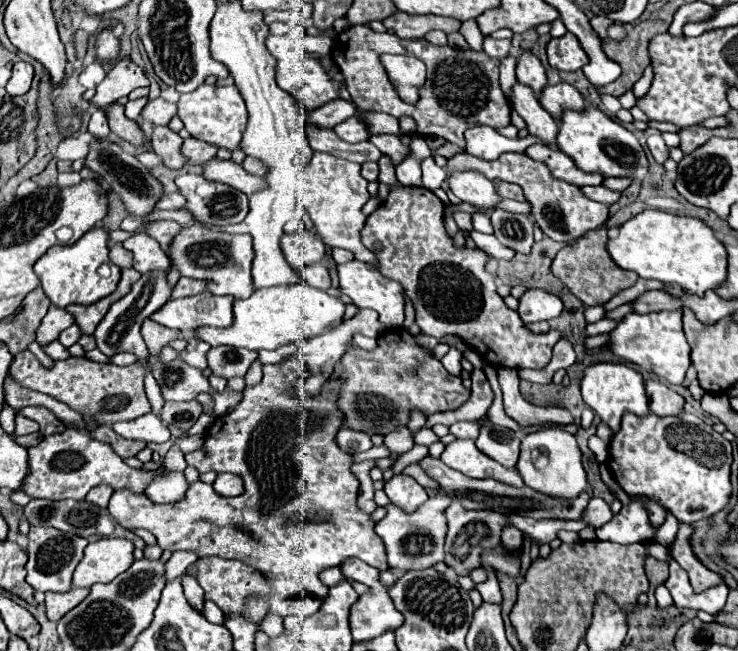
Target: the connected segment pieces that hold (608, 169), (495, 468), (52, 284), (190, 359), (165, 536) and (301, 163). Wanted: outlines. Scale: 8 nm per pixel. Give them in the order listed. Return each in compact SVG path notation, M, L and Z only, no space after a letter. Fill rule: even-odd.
M595 107L585 109L581 115L575 111L567 111L567 115L561 117L559 135L557 135L557 147L569 155L575 165L585 173L601 173L605 177L635 177L635 171L639 167L647 167L647 157L639 141L631 131L627 131L617 121L609 119L605 113L601 113Z
M455 439L451 445L445 447L441 461L445 465L449 465L451 469L461 471L467 477L475 477L475 479L499 479L507 485L513 487L523 487L523 479L517 469L505 469L503 465L499 465L497 461L493 461L491 457L487 457L485 453L481 453L475 447L475 441L467 439Z
M95 227L91 231L87 231L79 241L75 241L73 245L55 245L51 247L33 267L35 275L41 281L41 289L45 291L45 295L51 299L51 303L55 307L65 309L71 303L77 305L91 305L107 295L111 295L119 283L121 277L121 269L111 265L109 261L109 249L107 249L107 241L109 241L109 231L105 231L103 227ZM101 263L109 263L111 265L111 275L107 279L97 275L97 267Z
M189 337L187 339L187 347L183 351L179 351L179 359L183 359L185 363L191 363L191 367L199 367L205 369L207 361L205 361L205 353L211 349L209 343L203 343L199 337Z
M289 357L289 359L281 361L281 363L263 365L263 379L261 379L261 383L257 383L255 387L245 389L241 403L239 403L229 415L223 415L223 417L217 417L217 419L215 419L215 423L213 423L213 425L207 429L207 433L205 433L205 443L203 443L201 449L197 449L197 451L185 455L187 465L195 467L199 473L215 471L215 473L235 473L235 475L239 475L239 477L243 479L243 483L245 483L245 493L243 493L243 495L239 495L239 497L221 497L221 495L217 495L217 493L213 491L213 487L209 487L209 485L197 481L197 483L193 483L193 485L189 487L187 497L185 497L181 503L175 503L175 505L155 505L155 503L151 503L145 495L131 495L129 491L115 491L115 493L111 495L111 499L109 499L109 513L111 513L111 517L113 517L121 527L125 527L125 529L149 529L149 531L157 537L157 543L159 543L159 547L161 547L163 551L165 551L165 549L169 549L169 551L187 549L187 551L193 551L199 559L203 559L203 557L239 559L239 561L247 563L249 567L255 567L255 569L257 569L259 573L263 573L265 577L275 577L275 589L279 589L281 595L283 595L283 593L285 593L285 595L307 593L307 595L325 599L329 589L319 581L319 571L325 571L325 569L329 569L329 567L341 565L341 563L343 563L345 559L349 559L349 557L359 557L361 561L365 561L365 563L369 563L369 565L373 565L373 567L377 567L377 569L387 569L385 545L383 545L383 541L379 539L379 535L373 531L375 523L371 521L371 517L369 517L367 513L363 513L363 511L357 507L359 479L357 479L357 477L351 473L351 469L349 469L349 467L351 467L351 455L349 455L349 453L343 453L343 451L337 447L337 443L335 443L335 433L339 431L339 427L341 427L341 423L343 423L343 413L337 409L337 403L335 403L337 377L333 375L333 377L327 381L327 385L323 387L323 395L319 395L317 399L297 399L297 397L291 397L291 395L287 393L287 387L291 387L291 383L295 383L295 381L299 381L301 377L307 377L307 375L309 375L309 371L305 369L305 363L299 361L299 359L295 359L295 357ZM245 507L255 507L255 509L261 513L261 519L263 519L263 521L245 527L245 525L241 523L241 513L243 513ZM293 513L300 513L300 516L304 520L302 521L303 523L293 525L293 521L291 521Z
M225 1L225 3L217 3L217 11L215 17L211 21L209 27L209 39L211 39L211 55L225 63L235 79L235 85L239 87L247 111L249 111L249 121L247 127L243 131L243 139L241 139L241 151L249 157L259 159L261 163L265 163L267 167L267 175L263 175L263 181L267 183L265 189L255 191L255 195L249 197L249 215L231 227L207 227L211 231L227 231L227 233L247 233L253 237L253 249L255 249L255 259L253 259L253 267L251 267L251 275L253 275L253 283L257 289L265 289L265 287L275 287L275 285L291 285L291 283L299 283L299 275L291 269L289 263L285 263L285 257L281 253L279 247L279 239L283 235L283 225L292 219L297 207L297 194L295 188L295 175L311 161L311 147L307 143L305 131L301 127L301 121L305 117L303 109L295 103L295 99L291 99L291 95L287 95L281 87L277 87L275 83L275 59L271 57L271 53L265 47L265 37L269 35L269 27L263 23L263 13L259 11L243 11L239 1Z

